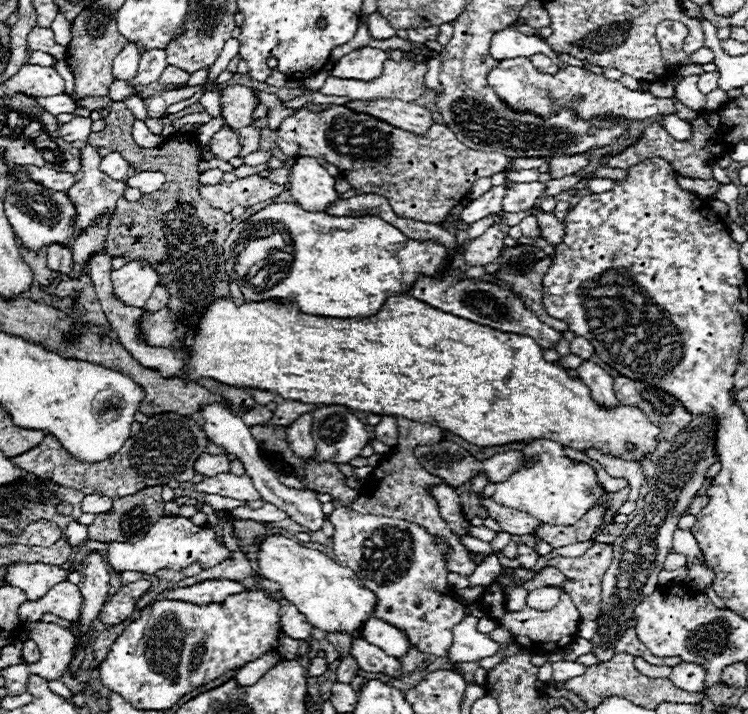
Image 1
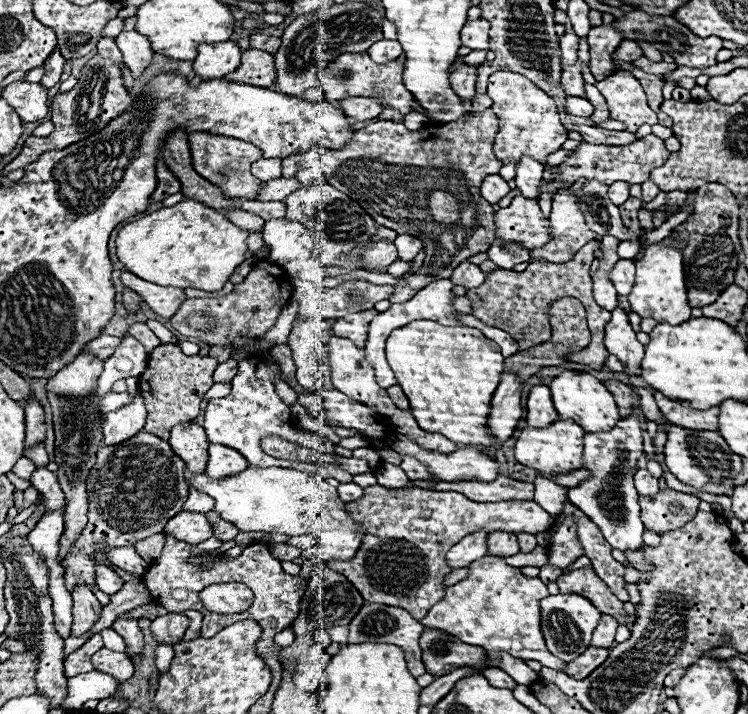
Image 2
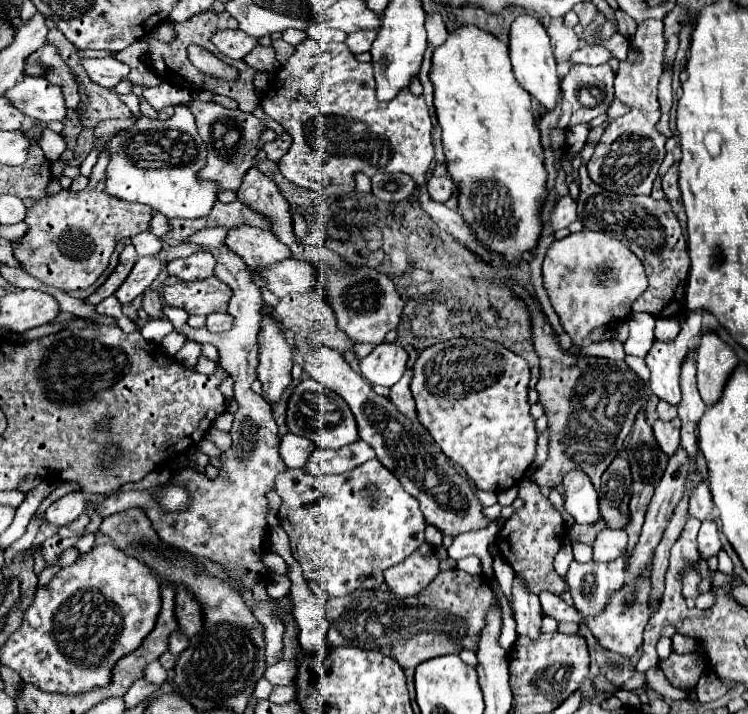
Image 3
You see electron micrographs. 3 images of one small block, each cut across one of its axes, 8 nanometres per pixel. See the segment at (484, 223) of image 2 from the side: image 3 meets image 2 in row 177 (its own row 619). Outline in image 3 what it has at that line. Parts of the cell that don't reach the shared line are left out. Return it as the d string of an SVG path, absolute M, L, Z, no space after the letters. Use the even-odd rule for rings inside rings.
M450 570L450 572L440 572L436 576L436 580L424 588L420 594L416 596L410 596L410 598L398 598L394 596L392 592L388 590L356 590L344 598L330 598L326 604L324 604L324 612L326 612L326 620L330 624L328 628L328 642L330 646L358 646L358 648L366 648L366 650L378 650L382 652L384 656L390 656L390 658L396 658L400 662L402 668L414 668L418 666L420 662L428 660L428 658L434 658L434 656L444 656L444 654L460 654L462 650L472 650L476 652L478 648L478 642L480 642L480 632L482 632L482 602L480 602L480 594L482 594L482 576L470 576L462 570Z

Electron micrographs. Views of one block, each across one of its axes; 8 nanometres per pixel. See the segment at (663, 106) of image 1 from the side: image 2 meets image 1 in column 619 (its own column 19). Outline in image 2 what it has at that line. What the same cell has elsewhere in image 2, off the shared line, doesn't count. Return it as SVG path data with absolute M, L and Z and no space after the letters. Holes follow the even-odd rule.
M12 82L2 98L18 112L22 122L40 122L48 112L48 88L32 82Z

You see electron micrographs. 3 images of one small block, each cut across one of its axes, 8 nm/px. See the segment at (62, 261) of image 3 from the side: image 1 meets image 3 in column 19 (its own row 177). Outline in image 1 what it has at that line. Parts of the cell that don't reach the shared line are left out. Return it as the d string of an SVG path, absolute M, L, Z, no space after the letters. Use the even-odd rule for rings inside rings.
M258 174L238 178L234 182L220 182L216 186L200 186L200 196L222 212L232 212L234 206L254 206L258 202L280 196L284 186L260 178Z

